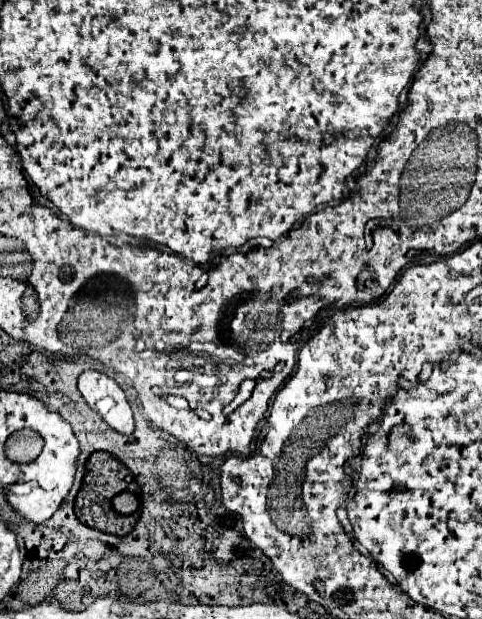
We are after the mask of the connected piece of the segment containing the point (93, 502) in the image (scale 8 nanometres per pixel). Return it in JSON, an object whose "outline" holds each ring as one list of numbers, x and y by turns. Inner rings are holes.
{"outline":[[96,452,88,462,86,462,86,476,84,476,84,482,82,482,82,488,76,496,76,502,74,502,74,510,76,510,76,516,90,528,96,528,96,530,102,530,106,534,114,534,114,536,126,536,134,530,134,524,136,524,136,516,124,516,124,522,118,522,122,520,122,516,110,508,112,506,112,498,120,492,126,492,126,490,138,490,136,482,134,482,134,476,132,472,118,460,114,458,112,454,108,452],[118,524,124,524,124,526,118,526]]}

